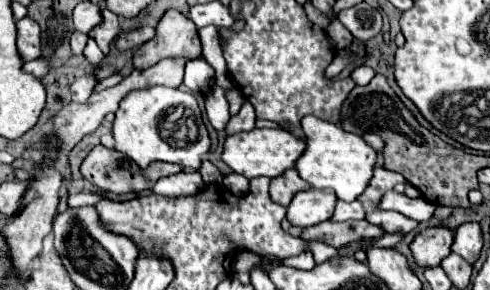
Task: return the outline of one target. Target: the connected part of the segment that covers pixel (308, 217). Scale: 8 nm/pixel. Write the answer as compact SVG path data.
M307 189L303 193L297 193L287 207L287 219L291 225L297 227L311 227L319 225L333 217L337 203L335 191L329 189Z

